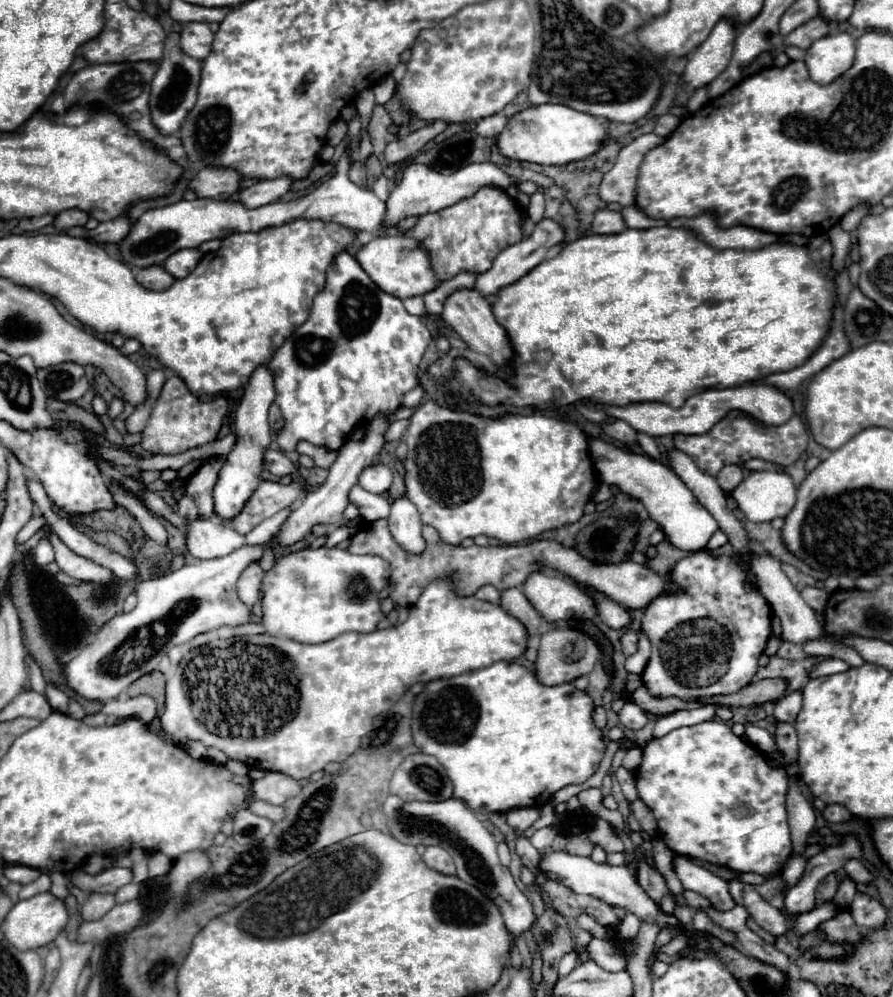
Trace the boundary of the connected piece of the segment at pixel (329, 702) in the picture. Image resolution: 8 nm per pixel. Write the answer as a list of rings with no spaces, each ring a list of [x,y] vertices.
[[[442,577],[442,579],[434,579],[424,589],[424,593],[420,595],[418,603],[410,609],[410,615],[408,615],[408,619],[404,623],[392,625],[388,629],[376,629],[372,633],[342,633],[342,635],[338,635],[338,637],[334,637],[334,639],[330,639],[326,643],[320,643],[320,645],[304,645],[304,643],[296,643],[296,641],[286,639],[286,637],[272,637],[268,633],[262,633],[262,635],[218,639],[218,641],[208,643],[204,647],[190,649],[182,657],[182,661],[178,663],[176,675],[166,681],[166,709],[164,709],[162,717],[160,717],[160,721],[162,721],[162,729],[178,745],[186,745],[186,741],[198,739],[198,741],[202,741],[208,747],[214,745],[216,749],[224,751],[228,755],[228,759],[242,761],[250,769],[278,771],[278,773],[290,775],[294,779],[308,779],[312,773],[322,771],[330,761],[344,761],[348,755],[352,755],[360,747],[360,739],[368,731],[372,731],[374,717],[378,717],[380,713],[388,711],[414,683],[428,683],[428,681],[434,681],[434,679],[454,677],[454,675],[460,675],[464,671],[488,667],[494,661],[512,661],[512,659],[516,659],[516,657],[520,657],[524,653],[526,641],[528,641],[526,639],[526,629],[522,627],[522,623],[518,623],[518,619],[514,619],[512,615],[506,615],[506,611],[502,611],[500,605],[492,605],[488,601],[480,601],[474,595],[472,597],[460,597],[454,591],[452,577]]]

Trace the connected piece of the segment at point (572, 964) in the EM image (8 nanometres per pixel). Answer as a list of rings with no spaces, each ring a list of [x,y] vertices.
[[[571,952],[565,955],[559,963],[558,979],[561,979],[569,974],[578,965],[578,963],[579,959],[575,953]]]

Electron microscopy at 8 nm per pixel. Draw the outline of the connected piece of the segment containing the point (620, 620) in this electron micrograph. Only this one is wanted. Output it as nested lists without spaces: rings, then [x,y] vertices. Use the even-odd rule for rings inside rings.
[[[590,591],[590,595],[596,601],[598,607],[598,617],[602,619],[602,623],[606,623],[612,629],[624,629],[630,625],[630,615],[628,609],[624,609],[620,603],[614,603],[612,599],[606,599],[604,595]]]

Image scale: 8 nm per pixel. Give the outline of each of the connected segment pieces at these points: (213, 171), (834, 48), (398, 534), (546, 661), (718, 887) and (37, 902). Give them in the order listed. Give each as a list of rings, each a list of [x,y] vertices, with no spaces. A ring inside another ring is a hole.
[[[206,167],[190,183],[198,197],[232,199],[242,183],[242,175],[230,167]]]
[[[834,33],[826,35],[812,43],[806,51],[806,67],[810,77],[820,83],[828,85],[838,79],[846,69],[854,63],[854,39],[848,33]]]
[[[406,495],[396,497],[392,501],[392,511],[388,517],[390,523],[390,533],[392,537],[398,541],[398,545],[410,553],[418,553],[424,551],[426,543],[422,539],[422,521],[418,515],[416,505],[406,499]]]
[[[552,629],[540,637],[538,659],[536,659],[536,679],[542,685],[562,685],[570,683],[580,675],[588,675],[600,657],[596,641],[576,629]]]
[[[674,855],[672,867],[674,867],[674,873],[678,875],[680,883],[684,885],[684,889],[690,889],[690,891],[696,891],[696,893],[704,895],[706,899],[710,899],[710,903],[712,903],[714,909],[728,911],[730,907],[736,905],[730,899],[726,881],[720,879],[720,877],[716,877],[708,869],[692,863],[688,857]]]
[[[40,893],[30,899],[18,901],[10,909],[10,913],[2,921],[2,933],[16,949],[28,951],[28,949],[38,949],[38,947],[52,943],[56,939],[56,935],[60,933],[60,929],[64,929],[66,921],[68,921],[68,913],[66,913],[64,903],[56,897],[52,897],[50,893]]]

